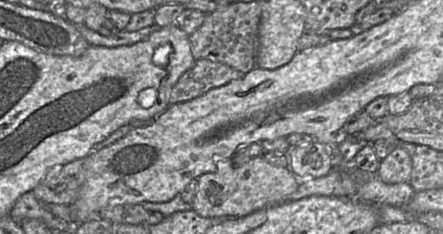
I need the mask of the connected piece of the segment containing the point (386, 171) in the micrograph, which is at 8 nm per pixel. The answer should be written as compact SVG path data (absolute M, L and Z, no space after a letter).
M395 147L380 161L376 176L386 184L409 183L411 173L409 153L401 147Z

